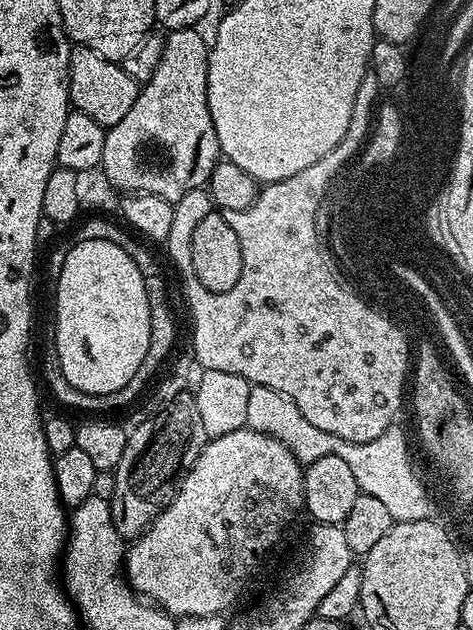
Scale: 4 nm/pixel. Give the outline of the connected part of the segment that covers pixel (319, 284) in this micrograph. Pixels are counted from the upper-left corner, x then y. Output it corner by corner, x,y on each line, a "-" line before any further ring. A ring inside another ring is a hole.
371,72
363,76
359,84
359,92
355,92
355,104
351,112
351,120
347,124
347,132
343,140
327,156
315,160
311,168
303,168
303,172
295,172
295,176
287,176
278,182
270,182
258,193
257,199
246,210
223,210
213,205
212,198
204,189
198,188
187,192
177,199
173,207
171,232
167,239
169,254
181,273
181,282
185,285
185,298
189,301
189,314
193,317
193,351
192,357
202,371
214,369
220,372
231,372
241,376
252,386
274,389
294,402
295,407
303,414
309,424
319,428
321,432
334,433
342,440
353,441
355,444
365,444
376,440
387,432
387,428
398,421
397,413
401,410
401,401
407,398
407,379
411,374
411,346
401,335
401,330
389,318
384,318
377,310
372,310
363,299
349,290
344,290
337,283
335,275
329,271
325,258
321,255
321,242
317,239
317,226
319,220
313,215
317,210
317,198
321,198
321,190
325,190
325,182
329,182
329,175
333,170
338,171
339,166
348,167
358,157
359,151
365,146
370,136
371,123
375,118
375,107
378,105
377,77

